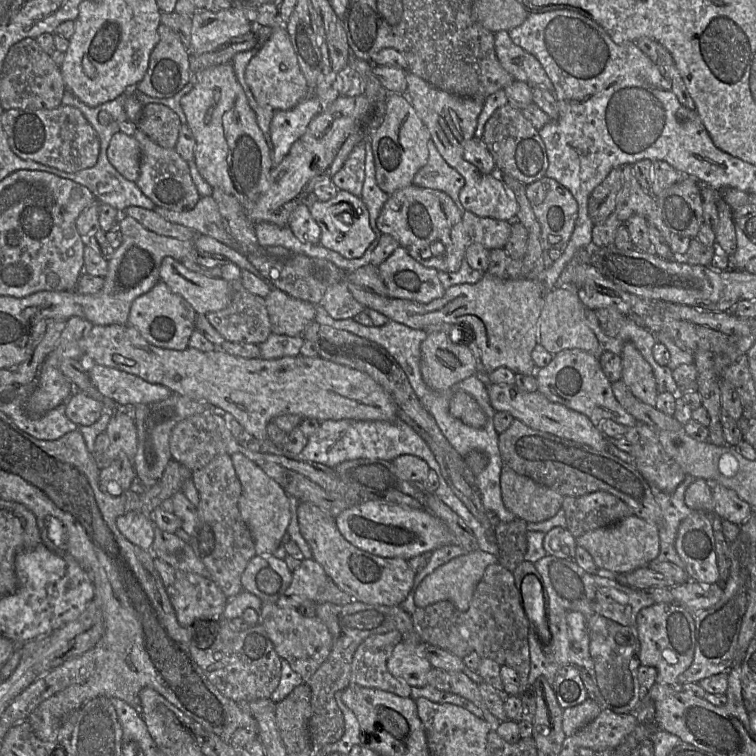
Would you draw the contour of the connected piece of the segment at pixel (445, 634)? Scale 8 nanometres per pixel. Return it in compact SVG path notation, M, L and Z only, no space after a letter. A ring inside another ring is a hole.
M499 562L491 564L485 569L482 579L477 584L467 611L459 611L448 600L439 601L426 607L417 607L411 614L414 632L422 642L444 649L461 659L476 652L481 658L492 659L500 666L509 666L518 673L520 684L527 685L530 671L528 645L530 623L522 607L520 591L514 582L512 572Z

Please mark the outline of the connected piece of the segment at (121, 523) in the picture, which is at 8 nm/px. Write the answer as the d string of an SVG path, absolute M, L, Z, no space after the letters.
M132 511L119 516L116 523L119 531L127 540L143 550L151 550L155 535L155 525L151 516Z

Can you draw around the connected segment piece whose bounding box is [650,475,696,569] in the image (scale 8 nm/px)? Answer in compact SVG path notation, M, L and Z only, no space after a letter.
M686 475L673 493L665 493L656 486L650 486L663 515L663 523L659 527L660 552L653 560L655 564L667 561L685 569L685 563L676 550L676 537L682 521L696 512L689 508L684 500L685 491L694 479L696 477Z

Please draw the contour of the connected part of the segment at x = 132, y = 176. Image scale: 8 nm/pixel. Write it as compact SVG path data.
M121 131L113 135L107 151L111 165L127 180L136 182L140 176L141 149L134 136Z

